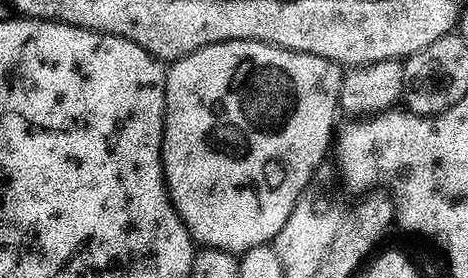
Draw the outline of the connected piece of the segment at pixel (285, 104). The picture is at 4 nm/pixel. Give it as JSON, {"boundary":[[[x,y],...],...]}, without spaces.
{"boundary":[[[231,40],[225,44],[215,44],[214,46],[206,46],[200,48],[196,52],[191,52],[189,56],[184,56],[181,60],[175,61],[167,69],[168,85],[164,91],[164,182],[168,186],[168,194],[172,197],[172,205],[176,208],[178,213],[184,220],[184,224],[188,227],[188,233],[192,235],[193,241],[197,245],[203,246],[205,249],[217,248],[223,252],[231,252],[233,254],[243,254],[254,250],[255,248],[262,248],[271,245],[279,236],[281,230],[286,226],[286,222],[290,222],[290,214],[294,214],[294,210],[298,206],[298,202],[304,197],[304,191],[313,183],[312,180],[316,176],[316,171],[320,168],[320,163],[324,160],[324,155],[329,155],[330,149],[334,144],[334,133],[337,131],[338,123],[336,124],[336,114],[340,108],[340,87],[343,86],[345,73],[342,71],[341,65],[332,64],[329,60],[324,60],[321,56],[311,56],[305,52],[291,52],[285,48],[275,48],[272,44],[263,44],[257,40]]]}

